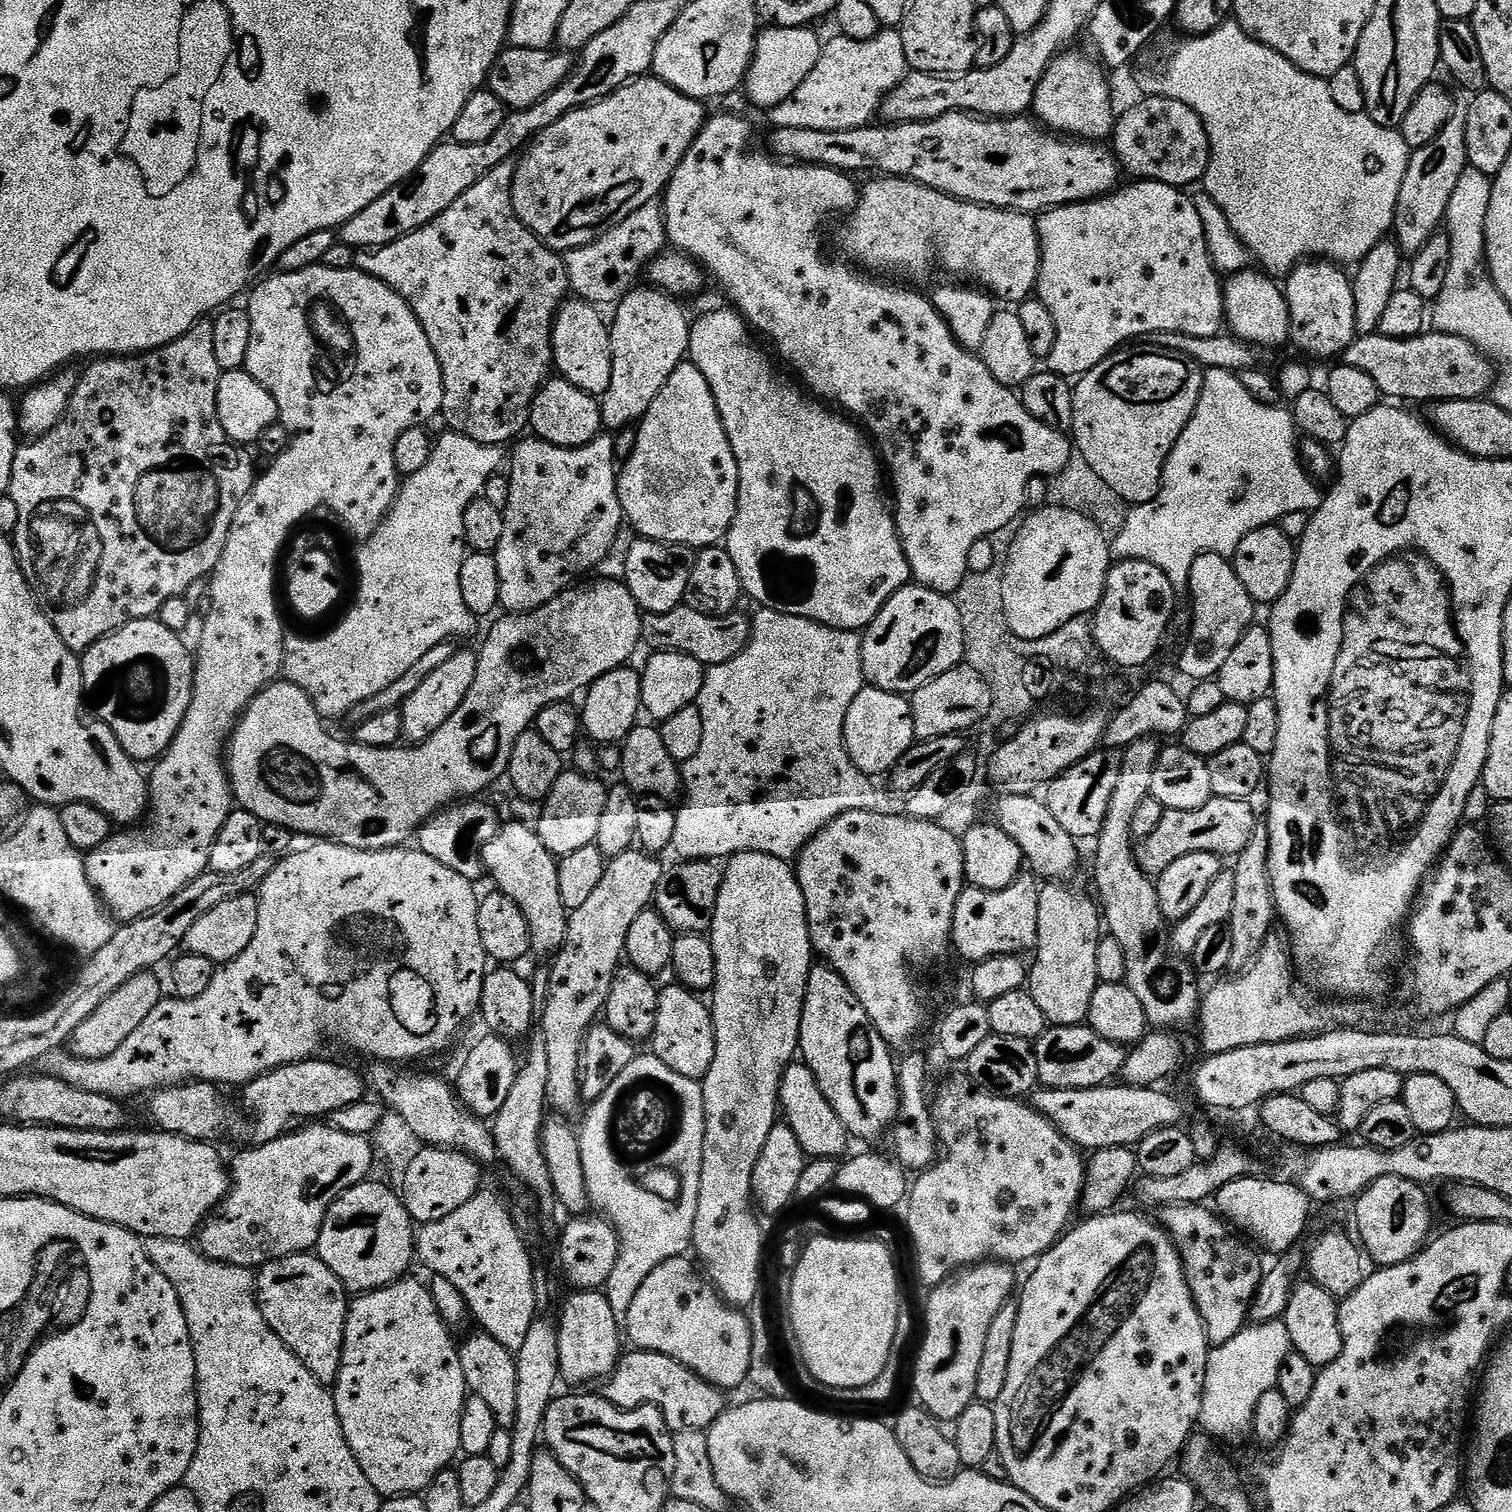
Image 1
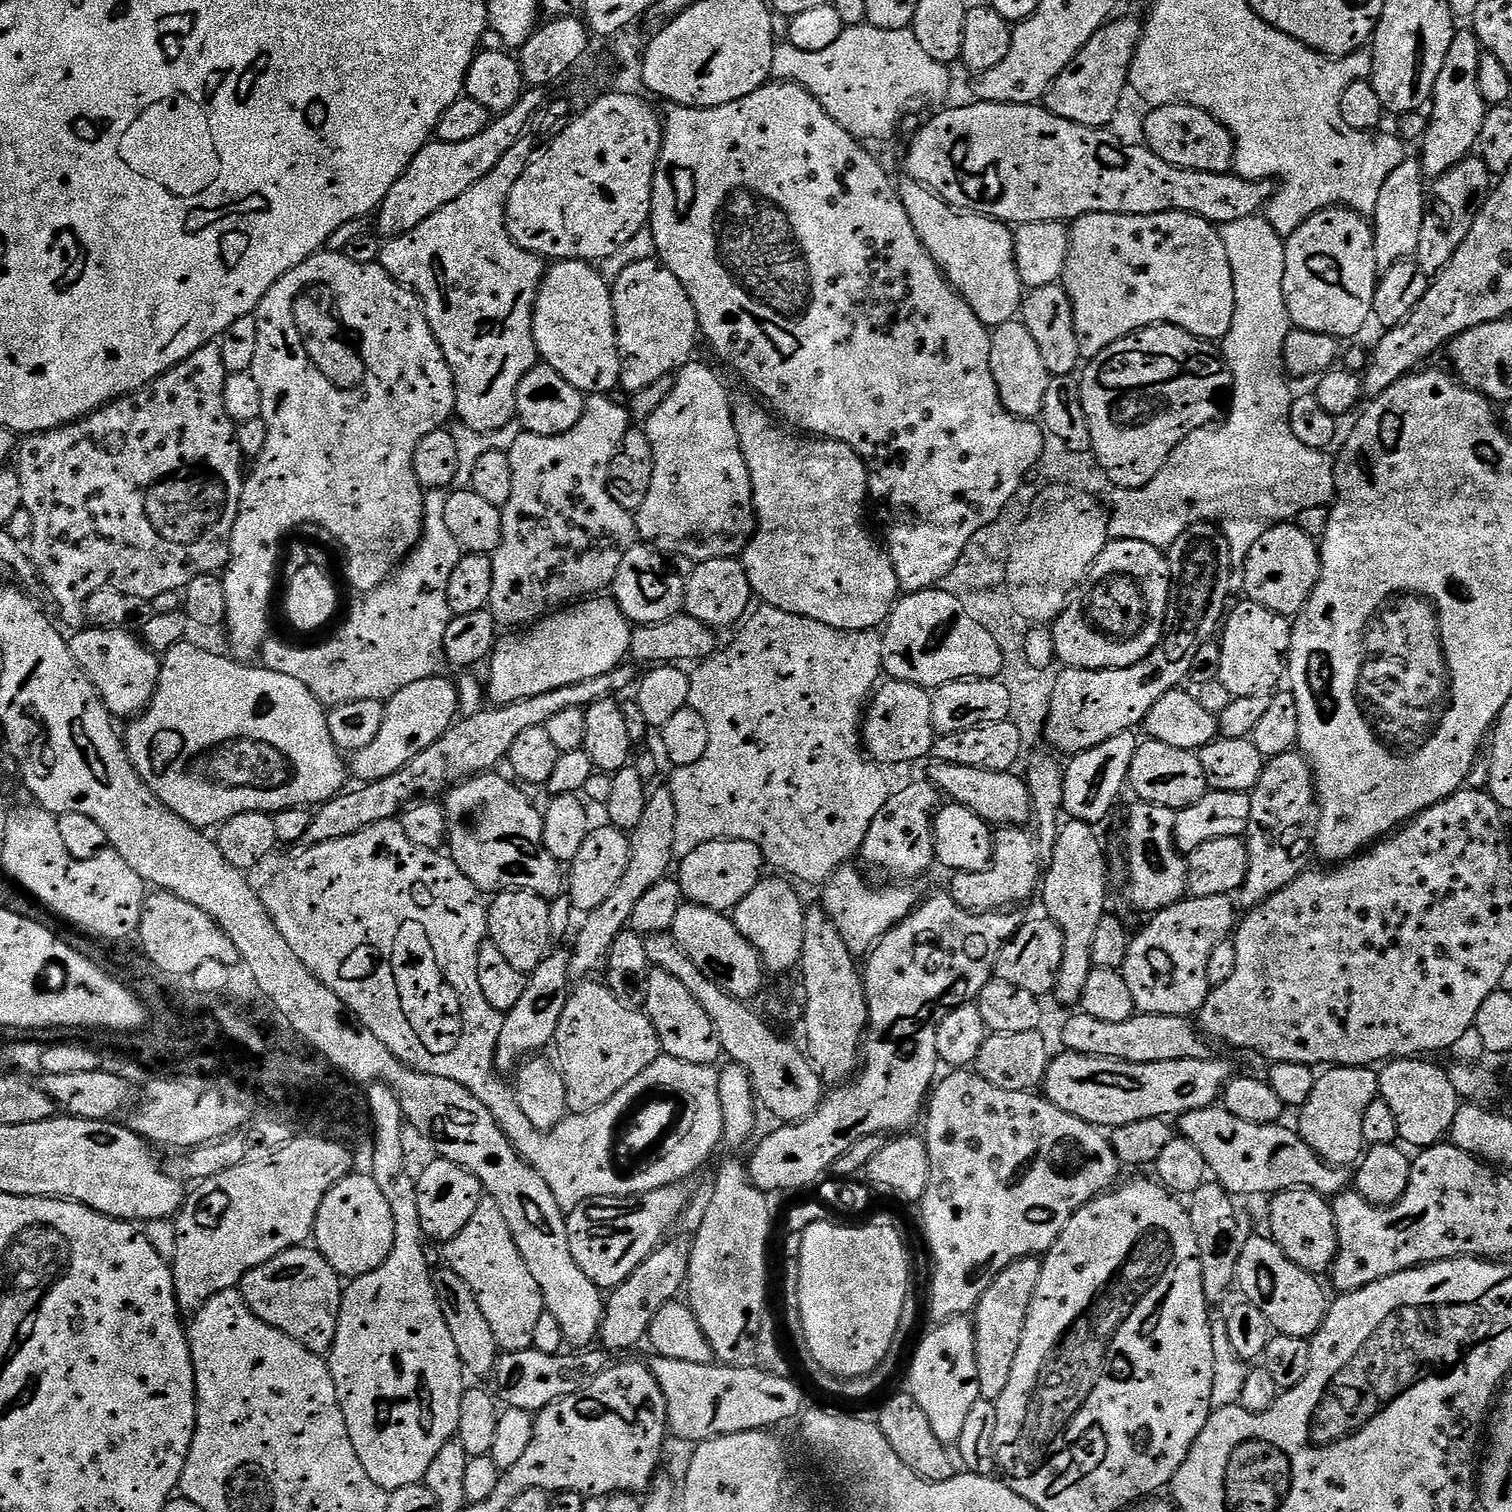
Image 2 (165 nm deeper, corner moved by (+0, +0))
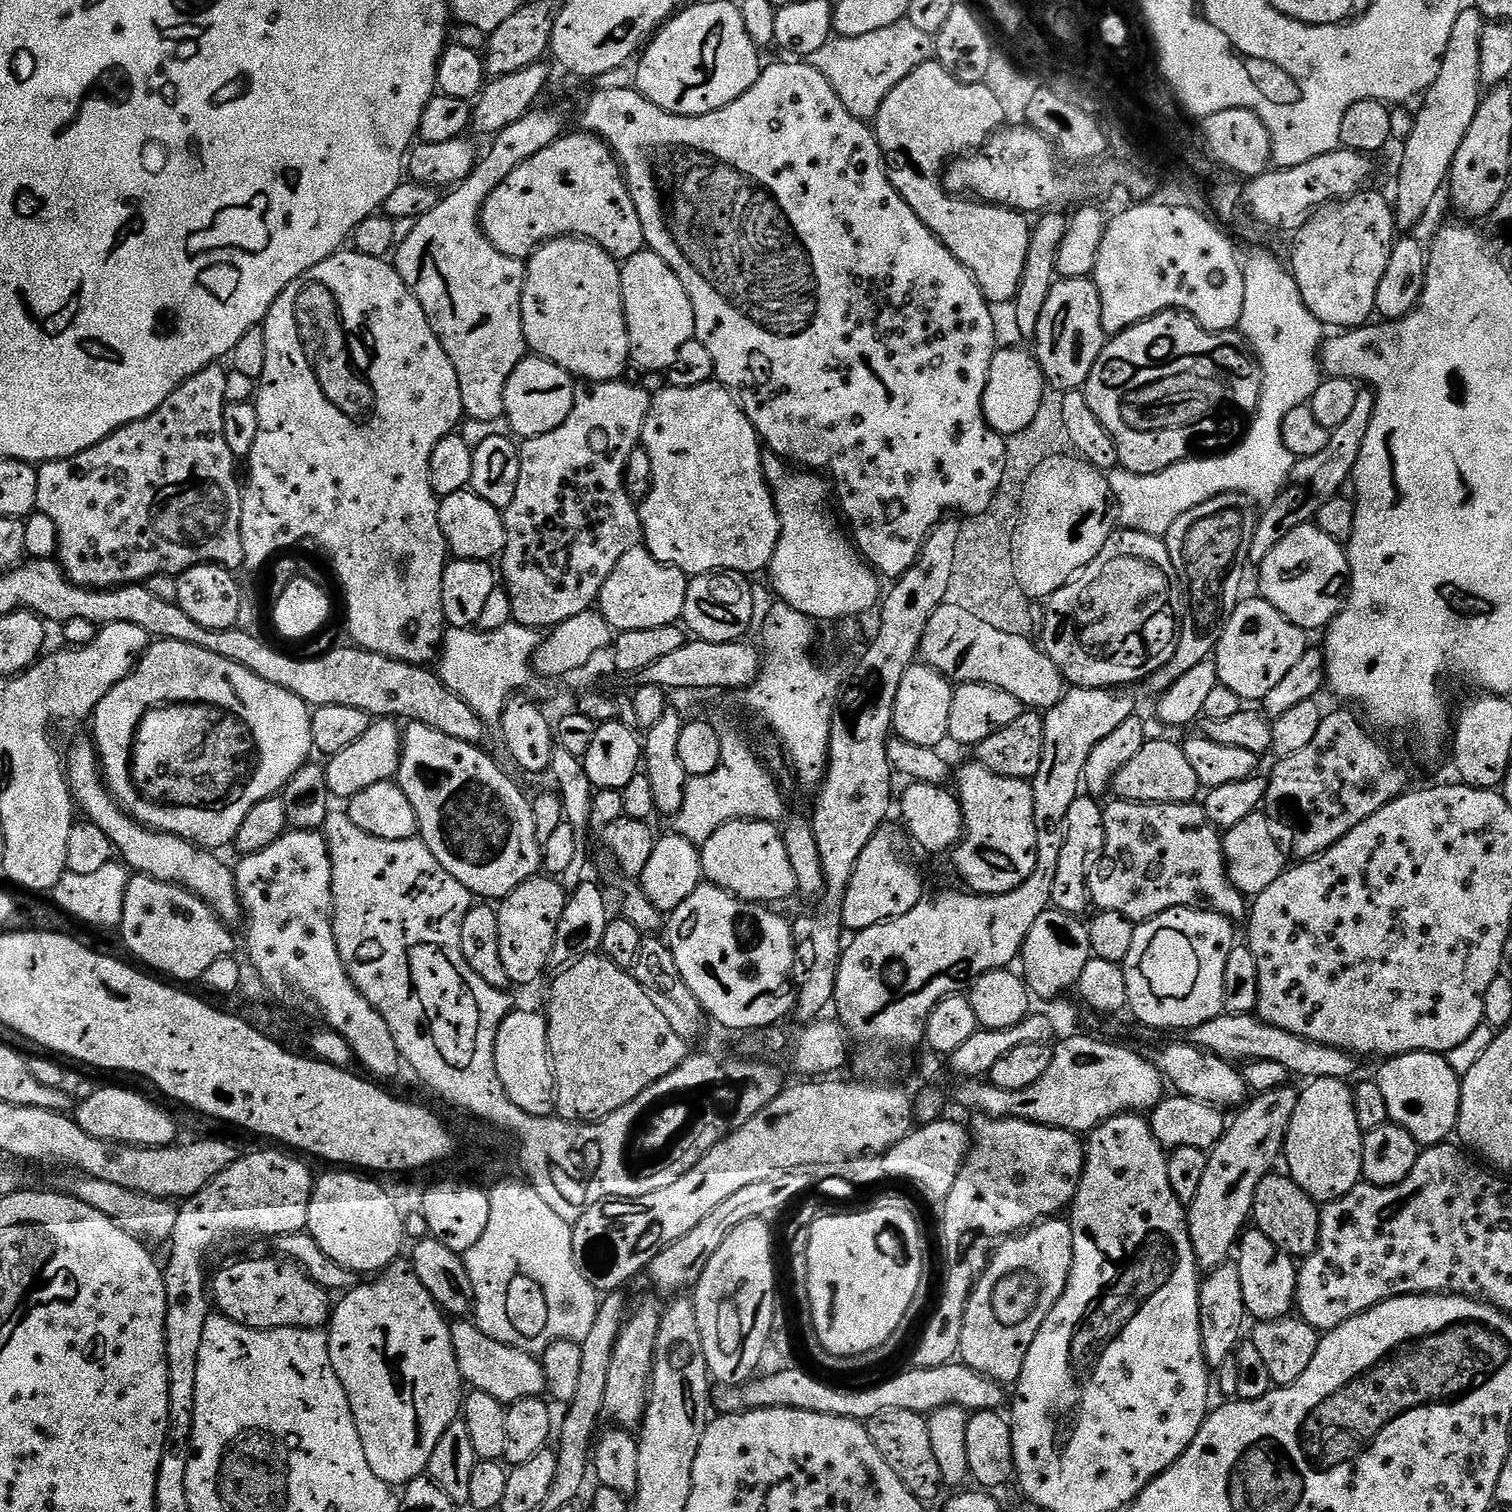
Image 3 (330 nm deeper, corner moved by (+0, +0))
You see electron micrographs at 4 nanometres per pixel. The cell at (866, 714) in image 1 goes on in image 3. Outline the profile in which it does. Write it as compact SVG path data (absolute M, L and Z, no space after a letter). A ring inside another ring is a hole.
M923 662L912 663L906 674L902 674L902 686L898 686L898 698L894 702L892 726L895 735L906 742L914 742L914 746L939 749L940 743L949 739L953 691L953 681L945 678L941 672Z

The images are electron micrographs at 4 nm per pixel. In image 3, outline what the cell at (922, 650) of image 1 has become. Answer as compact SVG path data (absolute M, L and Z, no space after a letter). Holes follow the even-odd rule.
M946 602L934 610L926 626L926 634L922 634L918 656L923 663L957 685L994 686L998 690L1006 690L1006 694L1014 694L1025 709L1047 710L1064 697L1066 681L1043 647L1039 643L1031 643L1034 642L1029 637L1006 634L990 626L990 622L970 614L970 610L962 610L962 606Z

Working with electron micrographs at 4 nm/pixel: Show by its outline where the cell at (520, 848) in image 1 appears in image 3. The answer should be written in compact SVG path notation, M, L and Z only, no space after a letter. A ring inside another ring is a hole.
M412 722L409 723L407 727L405 727L402 732L398 783L406 794L406 798L410 798L410 806L414 806L414 814L420 823L418 836L419 839L423 840L424 845L428 847L430 854L434 854L434 858L438 858L438 862L441 866L454 878L458 878L458 882L462 882L464 888L469 888L469 890L472 891L473 897L483 898L488 902L499 902L503 900L505 896L511 894L518 886L522 886L522 882L526 882L531 876L541 875L542 845L535 836L535 820L534 814L532 813L532 805L529 797L524 797L523 790L483 752L485 750L483 747L467 744L458 738L450 738L438 730L427 728L424 724Z

